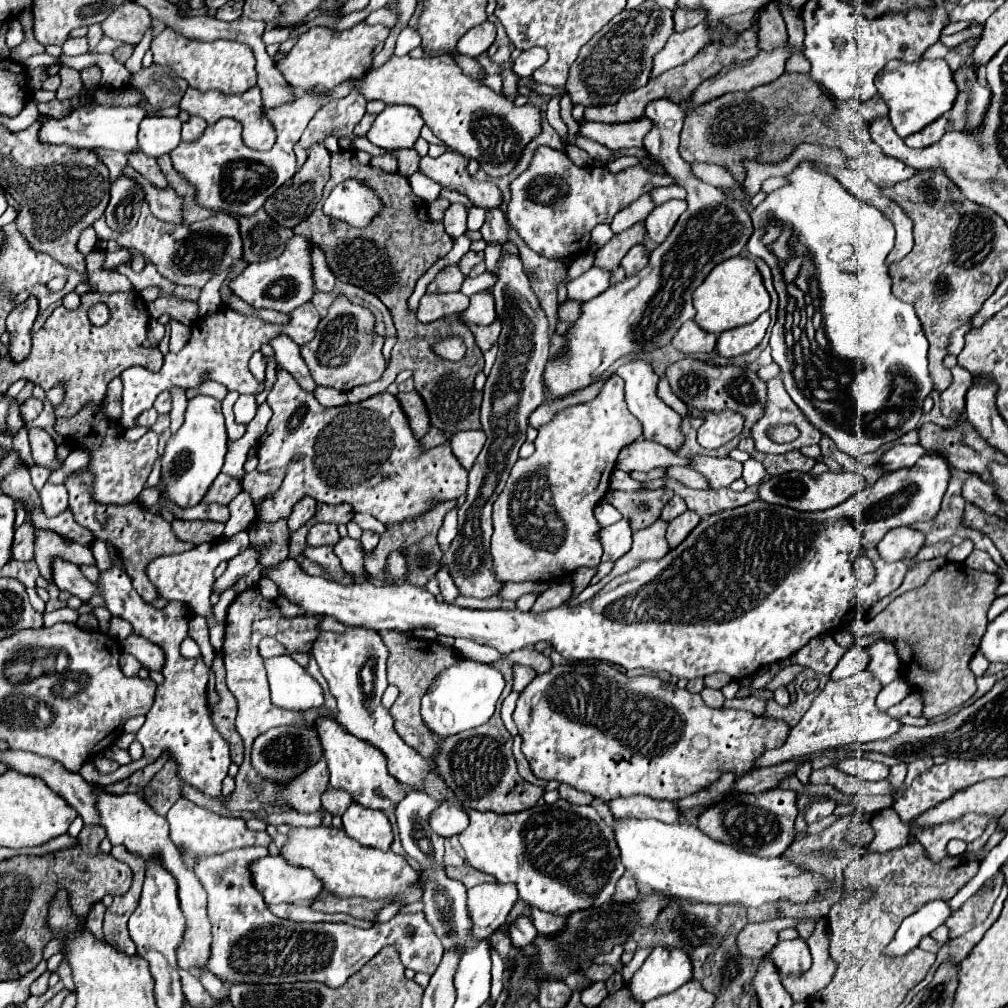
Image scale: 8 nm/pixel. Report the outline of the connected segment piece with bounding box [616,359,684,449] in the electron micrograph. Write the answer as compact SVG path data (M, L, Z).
M634 359L620 365L616 375L620 375L626 383L626 403L628 403L630 413L642 423L644 439L656 441L668 449L678 449L680 443L684 441L684 435L680 433L680 415L672 411L668 405L664 405L664 401L658 397L656 391L658 391L660 377L654 373L652 365L646 359Z

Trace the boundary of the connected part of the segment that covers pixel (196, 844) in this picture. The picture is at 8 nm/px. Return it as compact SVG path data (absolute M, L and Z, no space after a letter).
M178 799L172 809L166 815L168 823L170 823L170 837L172 843L178 845L178 851L182 855L184 865L188 865L188 869L196 867L196 861L200 857L210 857L210 855L220 855L226 853L230 849L240 849L240 847L254 847L254 845L264 845L268 847L272 843L272 837L266 831L250 831L246 827L246 821L240 817L222 817L216 815L210 809L204 809L188 799Z

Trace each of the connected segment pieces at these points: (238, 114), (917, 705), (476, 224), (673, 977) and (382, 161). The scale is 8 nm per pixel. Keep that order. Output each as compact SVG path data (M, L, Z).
M252 87L244 95L236 95L236 97L228 97L228 95L220 93L220 91L200 93L196 89L188 89L184 99L180 101L180 109L184 109L190 117L202 117L208 125L216 123L222 117L232 117L232 119L240 121L244 125L244 131L246 131L246 145L256 149L256 151L268 151L276 141L276 133L274 133L272 125L268 123L268 119L264 119L264 107L262 107L258 87Z
M910 693L904 701L900 701L900 703L896 703L894 707L890 707L888 709L888 715L890 717L896 717L896 719L900 719L900 717L904 717L904 715L922 715L922 701L920 701L920 695L918 693Z
M472 205L470 213L468 213L468 229L472 229L472 231L480 229L482 223L484 223L484 217L486 217L486 211L476 207L476 205Z
M656 947L644 965L628 981L626 989L634 1001L646 1003L664 993L672 993L692 979L692 963L680 949Z
M386 153L386 155L382 155L382 157L372 157L370 165L372 165L372 167L380 167L380 169L386 171L386 173L396 173L396 171L398 171L398 165L396 165L396 159L394 159L392 153Z

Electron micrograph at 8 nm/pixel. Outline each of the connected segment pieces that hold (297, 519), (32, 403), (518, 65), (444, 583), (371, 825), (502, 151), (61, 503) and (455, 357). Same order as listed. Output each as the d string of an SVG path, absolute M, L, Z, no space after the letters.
M304 497L300 499L294 507L292 507L292 513L288 517L288 529L290 533L294 533L298 527L302 527L316 511L316 501L312 497Z
M30 397L28 401L24 401L24 403L20 405L20 415L22 415L22 421L24 421L24 423L34 421L34 419L40 415L40 411L42 411L42 401L36 399L36 397Z
M532 47L522 51L516 59L514 59L514 73L520 77L528 77L532 75L540 65L544 65L544 61L548 59L546 49L542 47Z
M442 565L440 571L438 571L434 577L438 579L438 585L440 585L440 591L442 591L446 603L454 603L454 599L456 599L456 595L458 595L458 589L456 589L456 585L454 585L450 573L448 573L448 567Z
M352 803L348 811L342 815L344 831L348 837L356 839L362 845L376 847L380 851L388 851L394 839L392 825L382 811L366 809L358 803Z
M392 55L382 67L372 67L354 79L354 87L366 99L378 99L386 105L416 107L430 131L452 151L480 161L490 177L512 171L524 145L540 133L540 111L532 105L516 107L514 101L494 93L490 87L468 79L448 55L414 59L410 55Z
M46 483L40 489L40 501L42 501L44 515L48 515L48 517L60 515L60 511L66 511L68 509L68 493L66 493L66 487L64 485Z
M450 337L450 339L438 341L434 345L434 353L444 357L444 359L450 359L450 361L460 361L464 357L464 353L466 353L466 347L464 347L460 337Z

